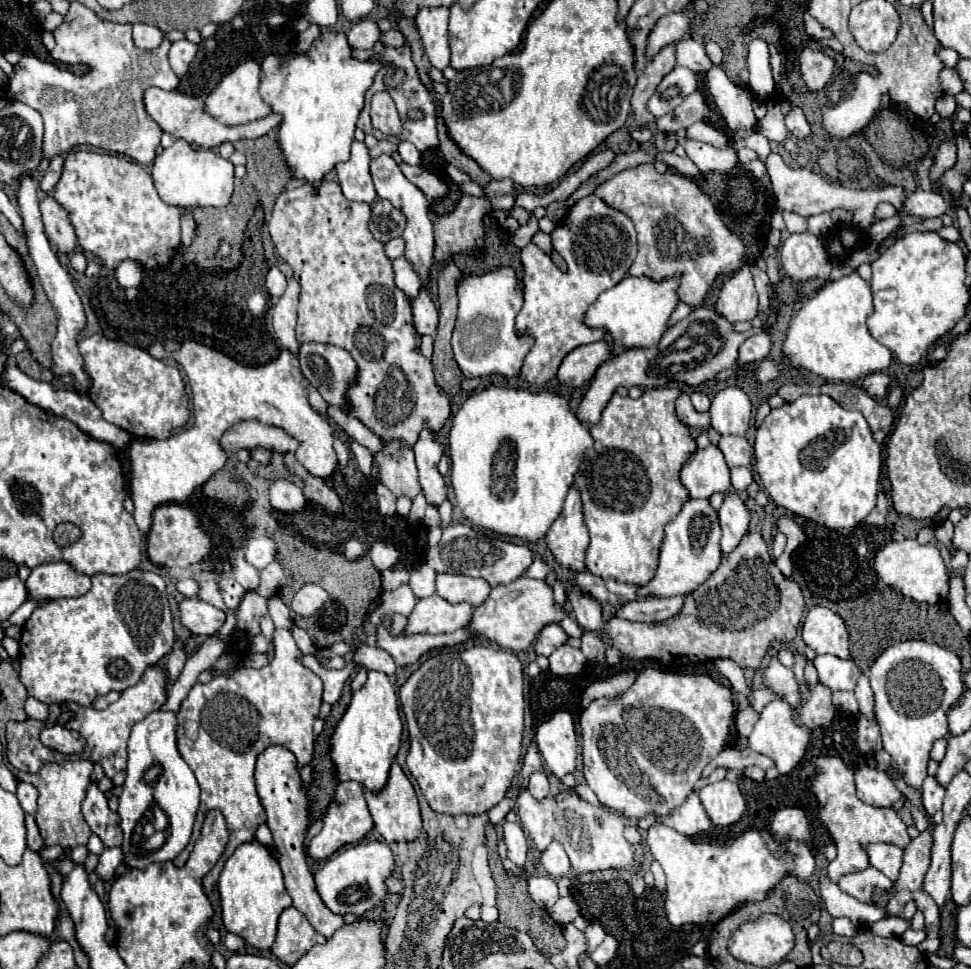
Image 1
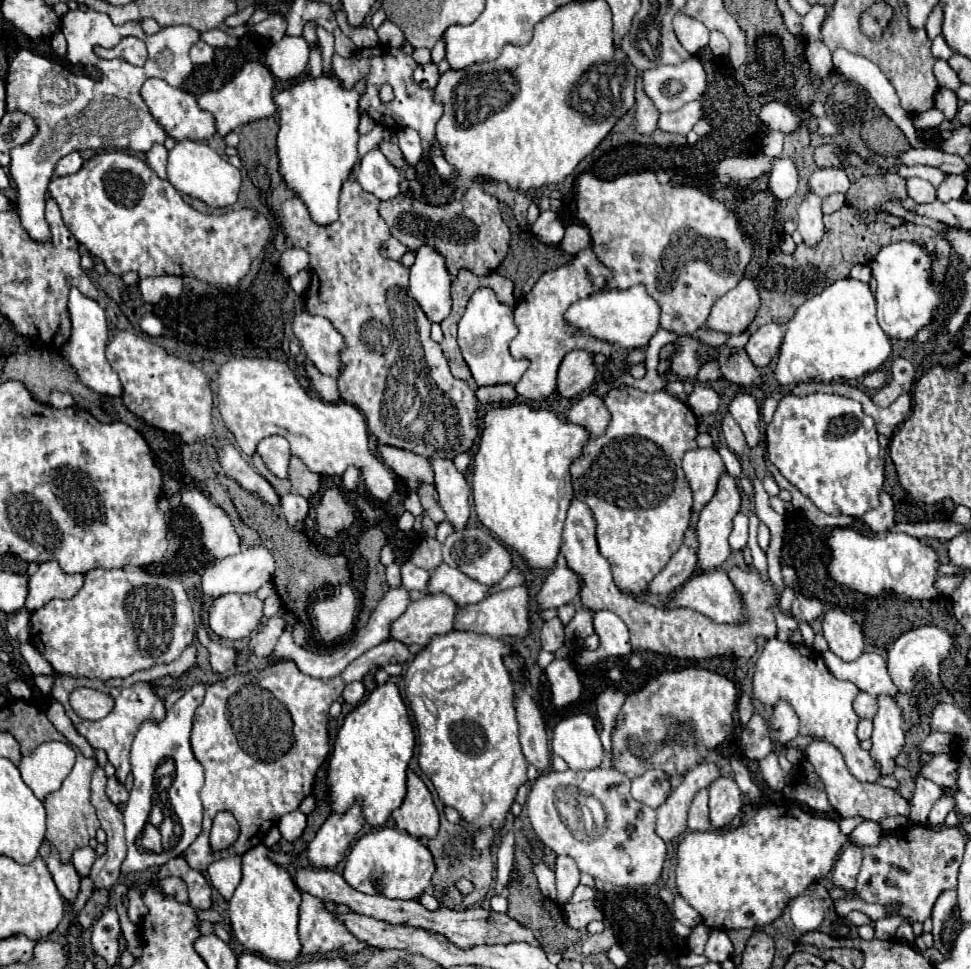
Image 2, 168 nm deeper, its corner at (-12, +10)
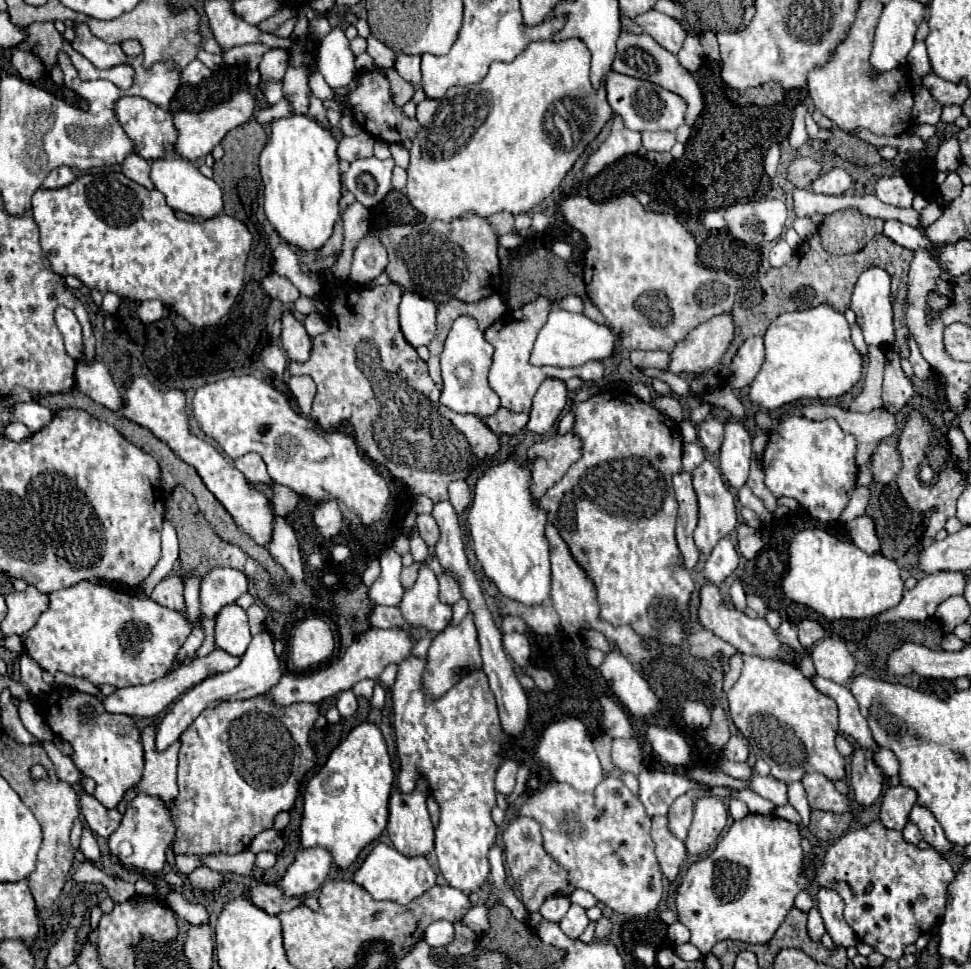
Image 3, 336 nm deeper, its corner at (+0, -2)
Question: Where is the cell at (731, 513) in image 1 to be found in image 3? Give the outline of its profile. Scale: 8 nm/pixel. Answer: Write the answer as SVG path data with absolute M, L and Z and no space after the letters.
M726 536L714 546L712 554L708 556L704 574L706 574L706 580L710 580L712 584L720 584L736 568L738 568L738 552L736 552L736 546L732 544L732 540Z

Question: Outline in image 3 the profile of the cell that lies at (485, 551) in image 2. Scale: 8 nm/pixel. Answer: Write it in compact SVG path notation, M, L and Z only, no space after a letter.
M442 570L438 580L440 580L440 600L444 600L446 604L456 604L462 598L462 590L460 590L458 578L452 572Z

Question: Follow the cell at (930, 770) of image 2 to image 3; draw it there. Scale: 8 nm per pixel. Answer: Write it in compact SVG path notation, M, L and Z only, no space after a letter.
M906 786L888 788L882 800L880 810L880 824L890 830L902 830L908 824L908 812L916 804L918 792Z

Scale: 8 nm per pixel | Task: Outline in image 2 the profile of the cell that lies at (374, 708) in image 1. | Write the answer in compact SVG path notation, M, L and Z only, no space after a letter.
M396 684L378 686L352 710L334 742L328 764L328 802L334 814L344 814L358 800L368 826L380 828L406 796L406 770L414 752L414 730Z

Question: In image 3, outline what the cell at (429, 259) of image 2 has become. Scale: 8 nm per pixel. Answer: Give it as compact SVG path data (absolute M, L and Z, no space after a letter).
M412 290L402 292L400 328L404 338L414 346L428 346L436 330L436 302Z

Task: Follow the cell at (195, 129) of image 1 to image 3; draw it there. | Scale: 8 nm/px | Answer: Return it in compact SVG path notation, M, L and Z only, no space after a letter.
M126 96L126 98L120 98L116 102L116 114L118 114L118 120L120 120L124 132L134 140L136 154L140 154L142 158L156 160L156 158L168 156L168 152L174 152L178 130L176 130L174 122L172 122L172 114L168 110L152 104L146 98Z

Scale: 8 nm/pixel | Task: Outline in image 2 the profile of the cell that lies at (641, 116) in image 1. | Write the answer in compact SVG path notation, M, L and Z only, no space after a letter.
M642 80L636 82L636 110L634 110L634 118L636 118L636 132L642 136L648 136L656 130L658 124L658 110L654 108L654 104L648 100L648 96L642 90Z

